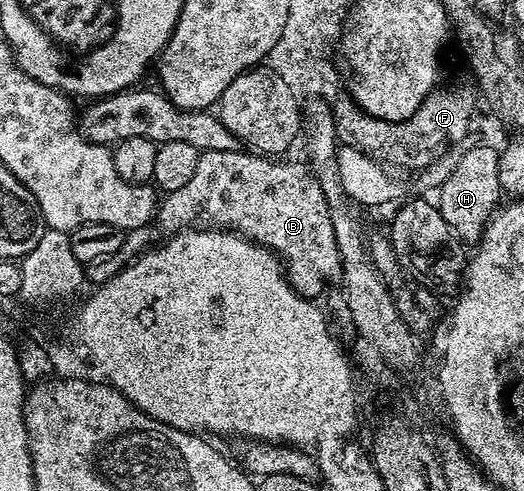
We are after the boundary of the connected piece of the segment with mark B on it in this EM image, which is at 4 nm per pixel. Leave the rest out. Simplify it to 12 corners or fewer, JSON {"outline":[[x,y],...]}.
{"outline":[[199,153],[161,199],[169,236],[199,224],[273,250],[316,296],[342,272],[305,161]]}

